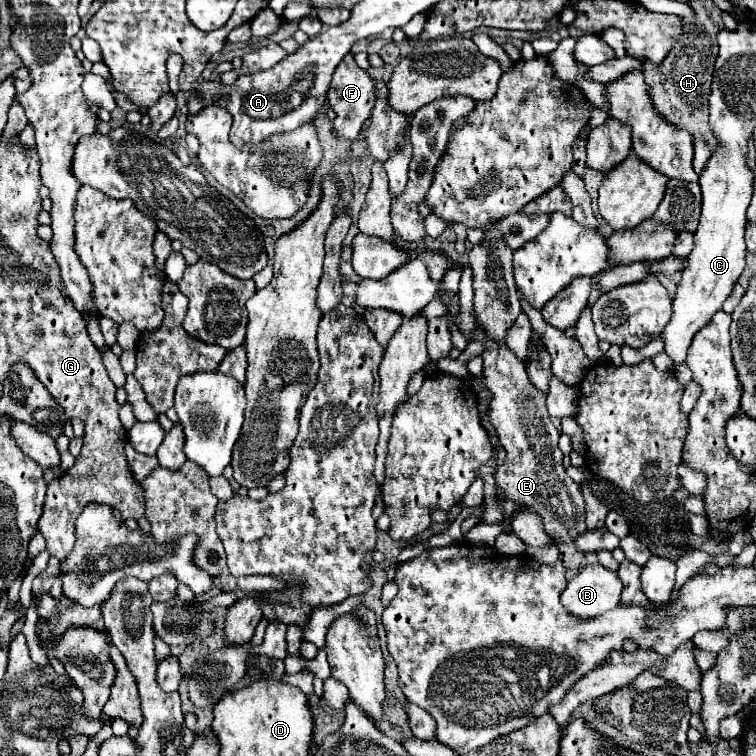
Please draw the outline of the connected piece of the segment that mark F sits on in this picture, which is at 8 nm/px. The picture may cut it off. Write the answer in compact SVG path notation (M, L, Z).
M347 54L343 58L343 62L335 68L333 80L331 80L331 86L329 86L329 92L327 92L327 100L329 100L329 106L337 114L337 118L333 120L335 136L345 138L349 142L357 140L357 136L359 136L359 132L363 128L363 122L369 118L371 108L375 104L375 82L365 70L361 70L353 62L353 54Z

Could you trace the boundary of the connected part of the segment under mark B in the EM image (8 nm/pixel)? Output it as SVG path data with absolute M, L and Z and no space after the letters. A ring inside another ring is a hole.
M601 564L585 566L561 594L563 606L583 620L601 616L621 600L621 578Z

